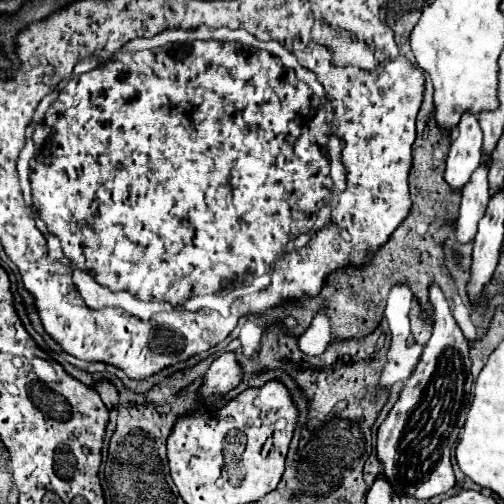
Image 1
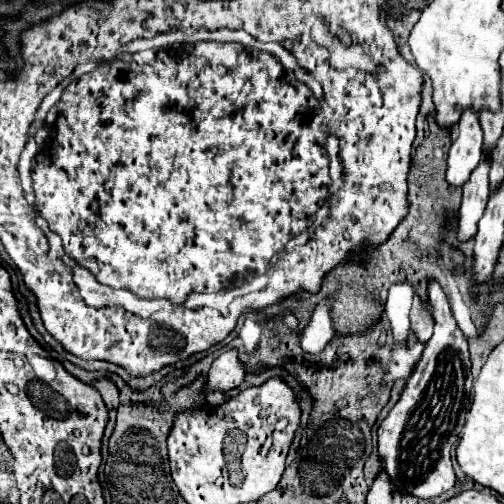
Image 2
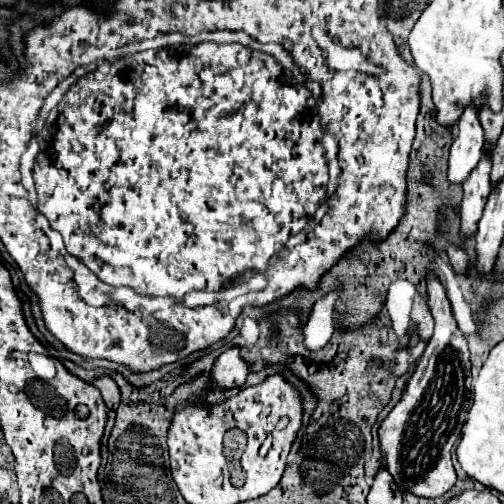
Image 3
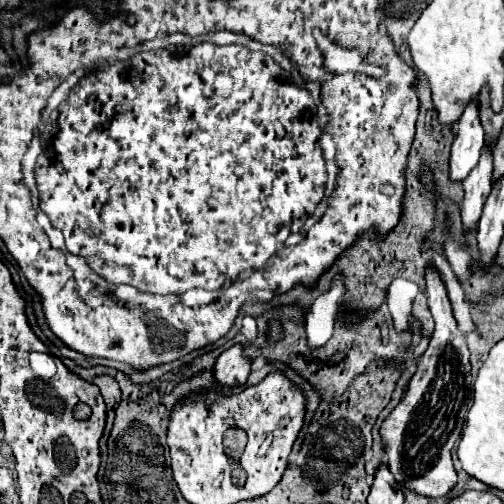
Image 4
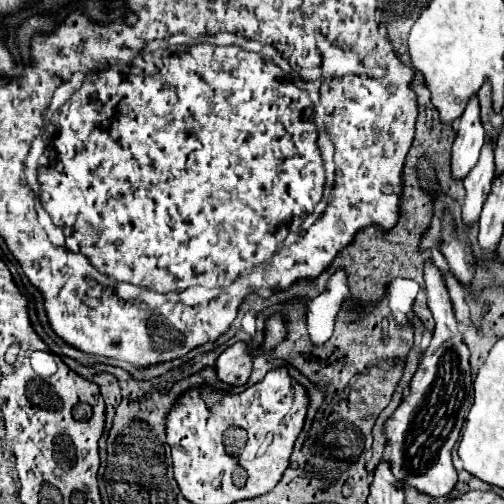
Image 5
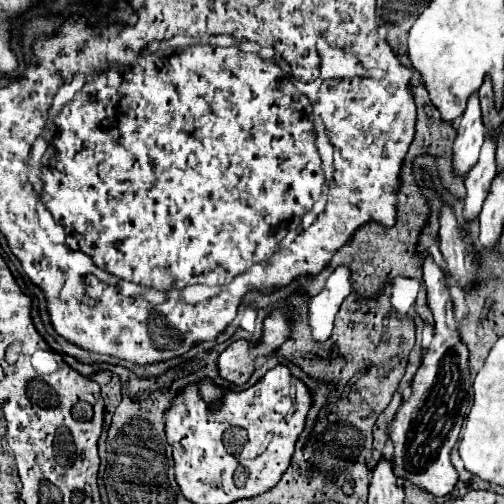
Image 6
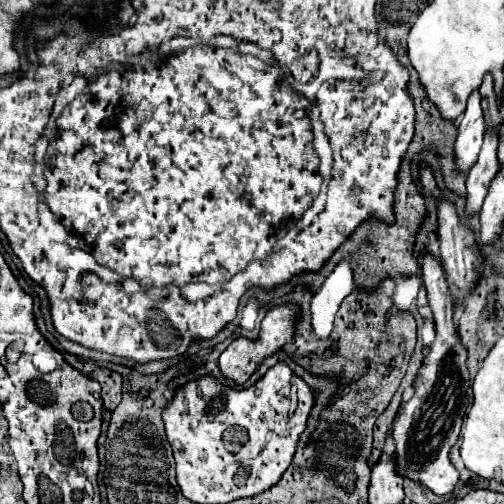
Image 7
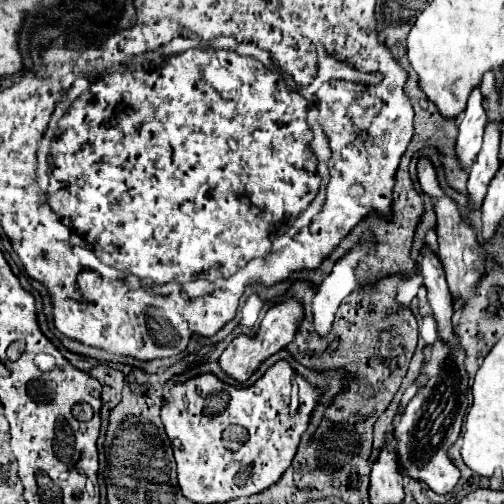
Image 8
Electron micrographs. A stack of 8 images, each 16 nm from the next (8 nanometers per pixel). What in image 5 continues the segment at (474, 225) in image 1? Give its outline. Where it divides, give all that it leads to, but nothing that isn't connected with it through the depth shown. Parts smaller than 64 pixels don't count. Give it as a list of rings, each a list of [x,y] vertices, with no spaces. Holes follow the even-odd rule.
[[[486,138],[482,152],[480,152],[480,160],[478,164],[470,170],[470,174],[464,180],[464,188],[466,188],[466,198],[464,198],[464,206],[462,206],[462,216],[466,224],[472,224],[474,220],[478,220],[482,204],[488,196],[488,188],[494,180],[494,148],[496,142],[494,138]]]

